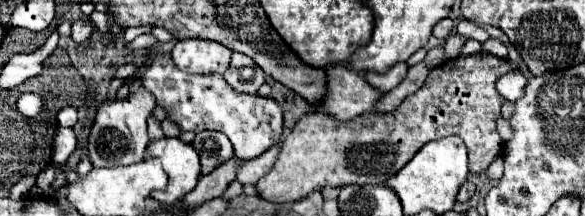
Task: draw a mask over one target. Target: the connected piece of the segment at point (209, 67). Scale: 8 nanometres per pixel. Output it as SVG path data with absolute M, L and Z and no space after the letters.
M204 38L178 40L178 44L172 50L174 64L190 74L224 72L230 64L230 54L232 50L228 50L226 46Z

